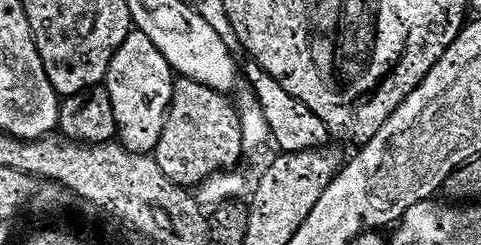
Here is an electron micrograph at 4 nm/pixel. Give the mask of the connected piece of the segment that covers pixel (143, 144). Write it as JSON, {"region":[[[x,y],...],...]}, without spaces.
{"region":[[[133,30],[118,54],[114,54],[106,81],[110,102],[114,102],[118,140],[126,151],[154,152],[171,110],[173,83],[174,71],[170,62],[158,52],[146,34]]]}

